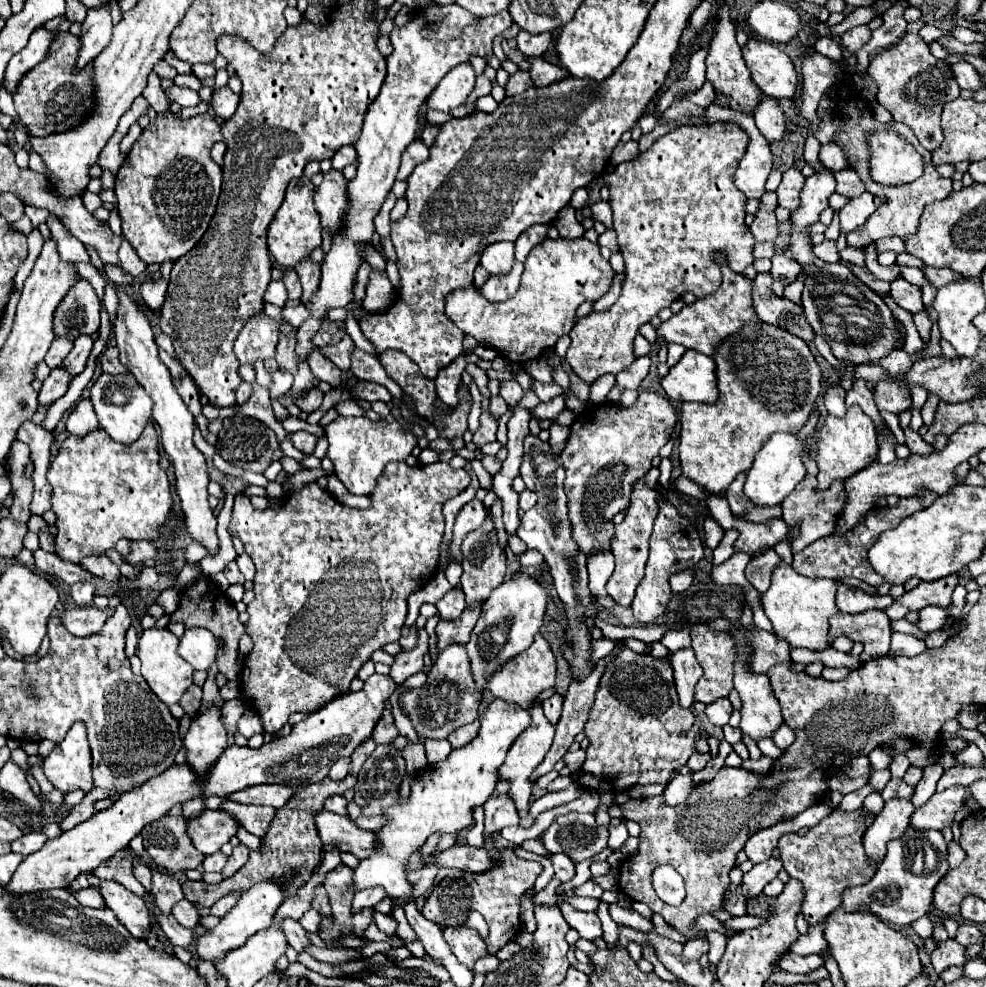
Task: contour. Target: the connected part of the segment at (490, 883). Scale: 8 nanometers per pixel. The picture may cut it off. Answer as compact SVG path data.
M505 848L495 858L495 866L487 872L481 872L481 874L469 874L463 870L447 872L447 876L435 886L435 890L427 898L423 906L423 916L441 928L447 928L447 926L459 926L461 922L465 922L471 910L481 912L489 926L489 936L485 940L487 950L491 954L497 954L501 946L511 942L521 932L521 922L519 922L521 896L533 886L541 870L543 866L539 862L519 860L513 850Z

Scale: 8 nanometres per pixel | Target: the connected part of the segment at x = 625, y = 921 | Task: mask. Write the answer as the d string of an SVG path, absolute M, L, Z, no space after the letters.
M610 904L609 913L611 918L619 925L628 926L642 932L654 930L651 921L632 908L621 908L617 904Z

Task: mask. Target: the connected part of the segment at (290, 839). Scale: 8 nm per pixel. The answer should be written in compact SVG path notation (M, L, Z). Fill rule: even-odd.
M369 738L367 744L361 744L353 754L351 754L351 768L349 768L349 774L345 780L339 780L339 782L333 782L331 778L325 778L321 782L315 782L315 784L307 784L305 788L299 788L295 792L295 796L283 806L277 810L277 816L275 820L271 822L269 826L269 832L267 836L263 838L263 848L259 848L259 852L251 850L249 854L249 860L247 864L237 870L231 878L225 878L223 882L219 884L207 884L203 880L199 882L193 882L193 880L187 880L183 884L183 894L187 900L191 900L193 904L201 904L201 906L211 906L215 904L221 896L225 896L227 892L231 890L239 890L239 892L245 892L245 888L251 888L251 884L255 882L261 882L261 880L271 880L271 876L279 876L279 872L287 872L287 868L299 868L299 886L305 884L309 878L311 878L311 872L313 868L319 864L321 856L321 838L317 834L317 826L315 826L315 816L319 812L323 812L323 802L327 796L333 796L333 794L343 794L347 788L353 788L355 782L357 782L357 772L363 768L363 762L373 754L375 750L375 742Z

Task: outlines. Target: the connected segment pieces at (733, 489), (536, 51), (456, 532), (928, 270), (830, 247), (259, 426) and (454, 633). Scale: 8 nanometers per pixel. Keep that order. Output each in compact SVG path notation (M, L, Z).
M745 472L743 474L739 474L735 480L733 480L733 484L729 486L729 490L727 490L727 500L729 500L729 506L731 506L731 512L735 514L735 518L741 518L745 512L749 512L749 510L753 510L755 506L751 504L751 500L745 496L745 492L743 492L743 484L745 484Z
M521 30L517 34L517 49L516 50L504 50L506 42L502 40L502 48L506 56L514 63L520 63L525 58L535 58L535 56L541 56L547 48L549 48L549 42L551 42L551 32L543 32L543 34L529 34L525 30Z
M473 498L471 502L467 502L459 514L457 514L457 520L455 520L455 526L453 526L453 540L451 540L451 562L455 564L461 564L463 556L461 556L461 544L463 544L463 538L473 532L475 528L479 528L487 518L487 508L483 506L483 502L479 502L477 498Z
M923 266L921 270L923 270L923 274L927 276L927 280L929 280L933 286L943 286L943 284L947 284L947 282L951 282L951 280L957 280L957 278L961 278L961 276L955 276L955 272L947 270L947 268Z
M823 240L821 244L815 244L813 246L813 252L823 262L841 262L839 250L837 250L837 246L835 246L833 240Z
M247 416L225 418L223 428L217 434L215 448L217 448L217 452L221 454L223 460L227 460L227 462L231 462L231 464L235 464L239 468L257 472L257 474L263 474L273 460L283 458L283 452L279 448L279 442L277 442L275 434L273 434L273 430L267 428L263 422L259 422L255 418L247 418Z
M465 608L463 616L459 620L447 622L447 620L439 620L435 634L437 634L437 654L443 652L447 646L451 644L467 644L471 630L475 626L475 620L479 618L481 608Z

